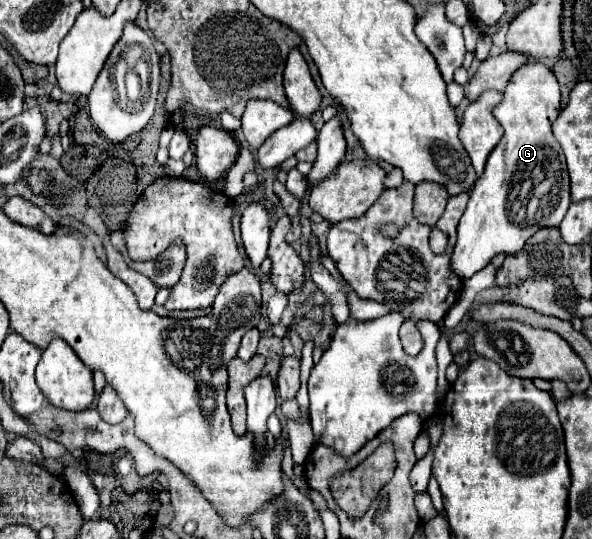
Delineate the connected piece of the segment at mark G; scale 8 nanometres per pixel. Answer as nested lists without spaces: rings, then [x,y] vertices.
[[[540,62],[520,66],[512,74],[502,102],[494,108],[504,136],[492,150],[484,174],[472,188],[468,208],[458,224],[458,242],[450,256],[452,272],[458,278],[472,278],[494,256],[520,252],[526,240],[540,228],[562,222],[570,206],[570,178],[564,152],[552,134],[552,122],[558,114],[560,86],[554,72]]]

